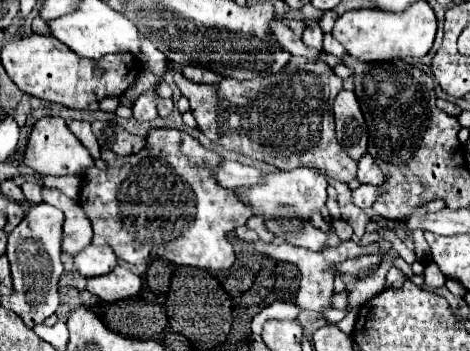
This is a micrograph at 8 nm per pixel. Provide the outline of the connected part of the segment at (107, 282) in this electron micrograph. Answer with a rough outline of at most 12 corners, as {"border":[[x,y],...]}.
{"border":[[120,265],[86,289],[106,303],[134,297],[142,279]]}

